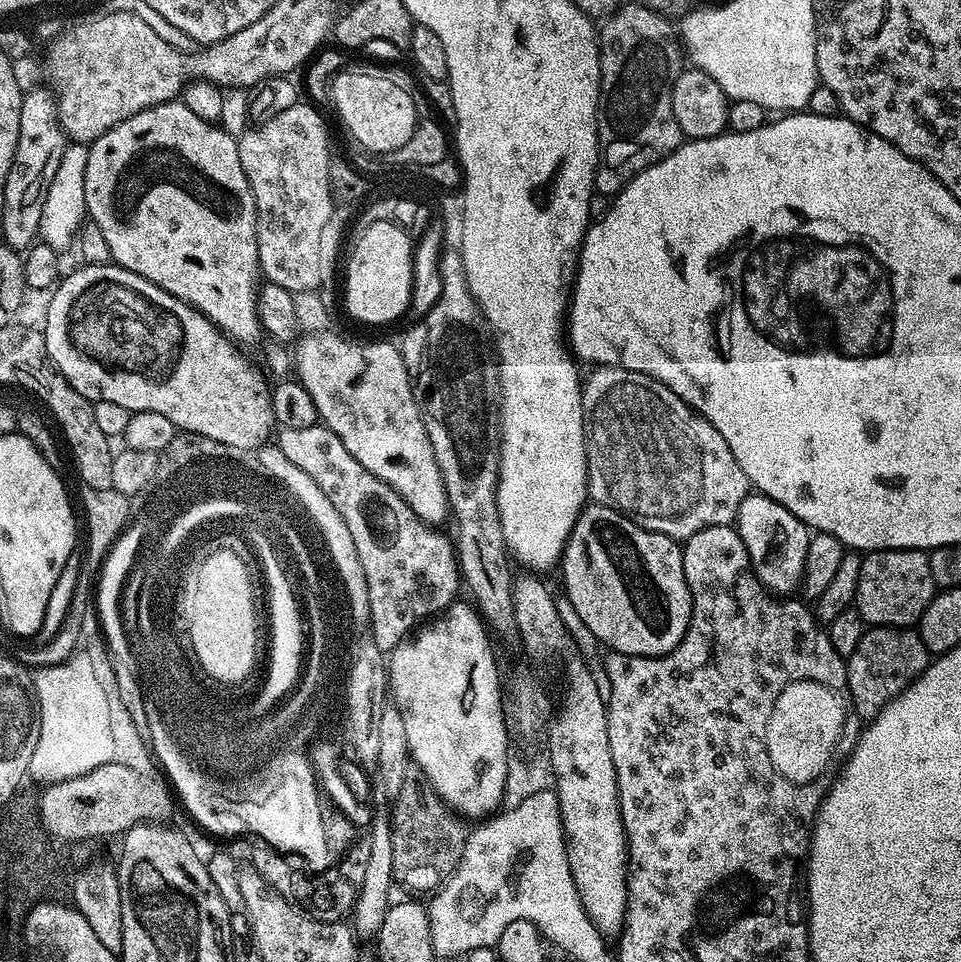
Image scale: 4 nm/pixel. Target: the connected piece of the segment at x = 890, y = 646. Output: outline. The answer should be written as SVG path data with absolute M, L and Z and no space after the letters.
M869 627L858 646L846 658L851 707L863 718L871 718L893 697L904 691L930 663L930 653L919 631L907 628Z

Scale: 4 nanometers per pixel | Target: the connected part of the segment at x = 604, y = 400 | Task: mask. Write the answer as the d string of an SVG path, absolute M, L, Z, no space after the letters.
M606 364L603 366L596 366L591 369L593 372L587 373L586 379L582 384L582 391L584 393L584 449L588 455L588 494L593 504L601 504L606 506L610 510L620 512L626 517L627 520L633 520L638 526L642 526L646 530L651 532L657 532L658 534L666 534L671 540L677 542L683 542L691 538L694 533L703 528L709 528L710 526L718 526L719 524L731 525L735 521L738 510L742 506L742 502L750 494L750 485L746 474L742 474L742 466L738 466L738 461L735 460L734 454L730 454L730 446L726 446L726 438L722 438L722 434L718 434L718 430L714 430L714 426L710 426L710 422L704 416L701 416L699 412L692 411L686 402L682 402L682 398L678 398L678 394L674 394L674 390L670 390L662 381L656 380L653 376L647 376L641 372L635 372L634 370L626 370L625 368L619 368L617 364Z

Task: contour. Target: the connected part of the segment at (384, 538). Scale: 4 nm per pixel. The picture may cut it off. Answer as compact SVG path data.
M317 423L306 430L280 428L278 436L279 434L281 454L297 468L297 473L309 475L326 496L335 501L340 512L344 513L343 521L348 520L348 529L356 536L356 548L359 549L362 567L367 568L372 640L377 643L380 652L391 653L393 648L405 643L406 637L417 625L443 613L457 599L456 591L461 591L462 577L460 565L456 563L453 541L449 537L447 540L433 525L420 520L412 507L390 485L382 482L382 478L366 470L366 466L362 466L362 462L358 462L358 458L354 458L354 454L350 454L346 446L342 446L338 434L334 434L329 428Z

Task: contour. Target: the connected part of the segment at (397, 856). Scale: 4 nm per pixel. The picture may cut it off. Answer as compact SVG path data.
M408 778L390 804L392 879L397 885L405 884L416 892L431 893L439 888L458 866L464 849L466 828L464 832L463 826L459 824L461 821L427 783L416 780Z

